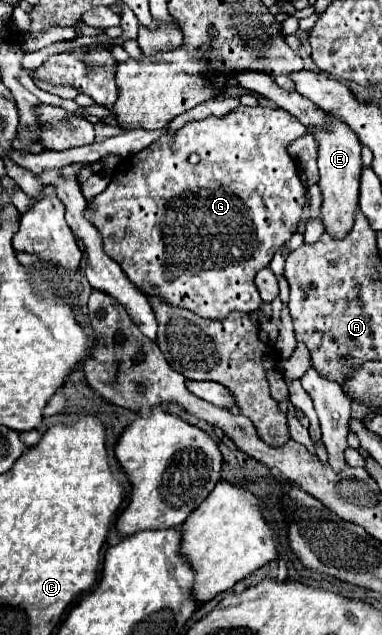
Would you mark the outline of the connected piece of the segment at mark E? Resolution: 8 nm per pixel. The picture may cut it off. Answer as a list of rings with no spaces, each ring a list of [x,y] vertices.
[[[325,112],[325,124],[319,128],[319,126],[307,126],[307,132],[315,136],[317,144],[319,144],[319,158],[317,158],[317,164],[319,164],[319,188],[321,188],[321,194],[323,194],[323,224],[325,224],[325,230],[331,232],[333,236],[343,236],[351,226],[353,226],[353,216],[355,216],[355,208],[357,208],[357,176],[361,174],[361,142],[357,138],[357,134],[339,118],[335,116],[333,112]]]

